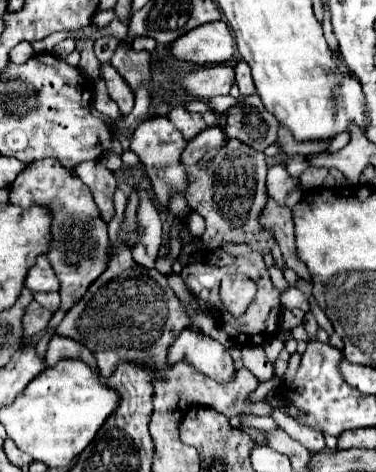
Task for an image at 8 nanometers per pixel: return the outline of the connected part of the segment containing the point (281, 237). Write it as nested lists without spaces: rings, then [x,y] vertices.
[[[269,199],[267,207],[263,211],[263,217],[261,217],[261,225],[265,225],[267,229],[271,229],[273,237],[281,245],[285,265],[291,267],[305,281],[311,281],[311,273],[309,273],[307,265],[303,265],[303,261],[299,261],[299,257],[295,253],[295,227],[293,227],[291,217],[293,215],[291,215],[289,207],[279,207],[277,203],[273,203]]]

